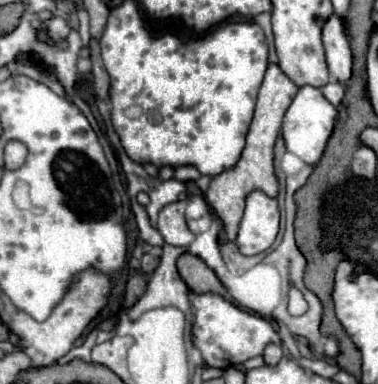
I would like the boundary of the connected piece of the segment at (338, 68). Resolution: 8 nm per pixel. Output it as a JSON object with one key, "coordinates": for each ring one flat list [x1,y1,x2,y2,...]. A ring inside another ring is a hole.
{"coordinates":[[330,16,330,20,324,24,322,40,324,40,326,62,328,62,330,74,338,82,346,82,350,78,352,54,350,54,350,44,346,40,346,30,344,30,342,18]]}

